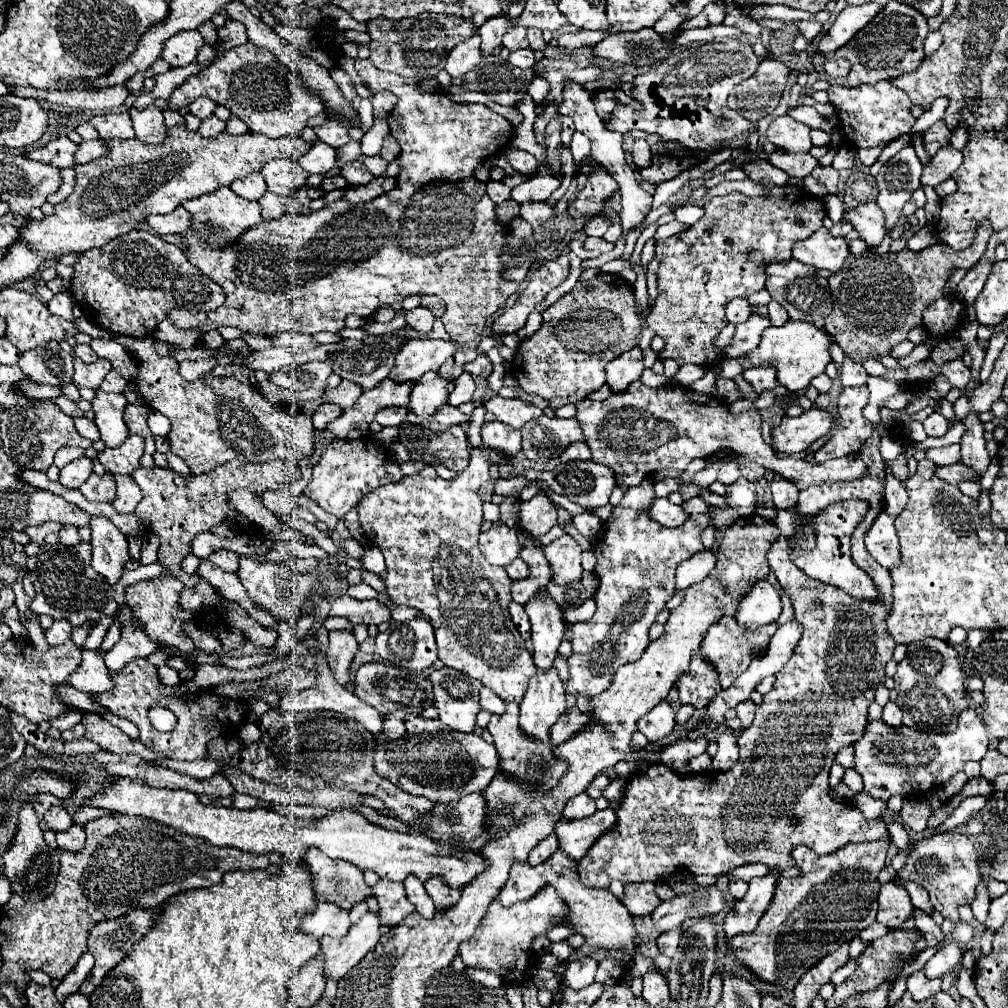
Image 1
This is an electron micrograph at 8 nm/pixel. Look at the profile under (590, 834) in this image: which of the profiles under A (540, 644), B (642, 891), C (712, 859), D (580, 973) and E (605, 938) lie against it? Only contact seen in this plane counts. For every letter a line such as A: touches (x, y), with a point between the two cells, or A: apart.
A: apart
B: apart
C: touches (601, 836)
D: apart
E: touches (567, 854)

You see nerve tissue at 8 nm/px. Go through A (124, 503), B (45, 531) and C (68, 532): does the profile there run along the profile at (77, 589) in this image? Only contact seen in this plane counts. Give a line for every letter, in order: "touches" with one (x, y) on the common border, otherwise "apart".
A: apart
B: touches (50, 543)
C: touches (69, 545)

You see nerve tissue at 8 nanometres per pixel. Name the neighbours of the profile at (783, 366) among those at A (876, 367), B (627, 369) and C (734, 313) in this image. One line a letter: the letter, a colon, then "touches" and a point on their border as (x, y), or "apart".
A: apart
B: apart
C: apart

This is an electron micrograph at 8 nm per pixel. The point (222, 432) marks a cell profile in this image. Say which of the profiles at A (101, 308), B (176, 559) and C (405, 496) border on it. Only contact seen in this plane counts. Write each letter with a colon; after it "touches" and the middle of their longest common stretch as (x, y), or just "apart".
A: touches (112, 333)
B: touches (240, 460)
C: apart

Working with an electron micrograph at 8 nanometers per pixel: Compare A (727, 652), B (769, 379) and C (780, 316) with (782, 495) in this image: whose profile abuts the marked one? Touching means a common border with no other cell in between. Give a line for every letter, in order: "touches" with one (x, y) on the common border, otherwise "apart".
A: apart
B: apart
C: apart

